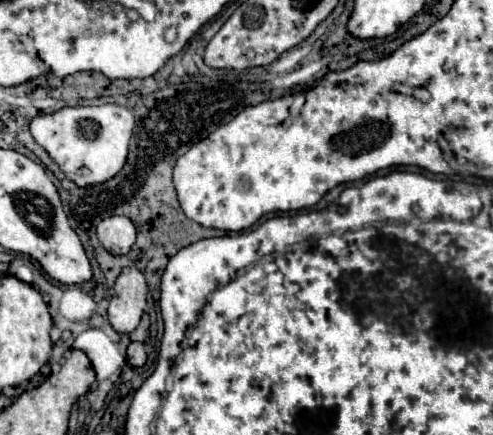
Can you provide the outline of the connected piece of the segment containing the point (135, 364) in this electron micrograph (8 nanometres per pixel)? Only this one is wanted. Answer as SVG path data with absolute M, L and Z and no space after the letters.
M130 343L127 348L127 363L132 368L140 368L146 363L146 349L142 343Z

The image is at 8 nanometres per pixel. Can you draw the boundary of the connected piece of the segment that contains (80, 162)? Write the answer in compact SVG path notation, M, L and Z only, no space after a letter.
M114 103L98 107L64 107L54 113L38 115L30 121L32 137L60 165L64 175L80 187L112 179L126 163L128 143L134 129L130 109Z

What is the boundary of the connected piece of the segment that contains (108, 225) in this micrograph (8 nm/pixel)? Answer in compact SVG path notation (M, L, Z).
M108 217L98 225L98 239L112 255L126 255L136 241L136 227L128 217Z

